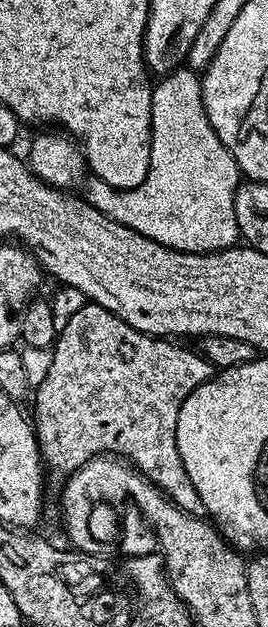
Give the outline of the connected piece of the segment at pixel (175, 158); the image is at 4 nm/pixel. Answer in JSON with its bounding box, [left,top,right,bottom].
[80,64,240,254]

